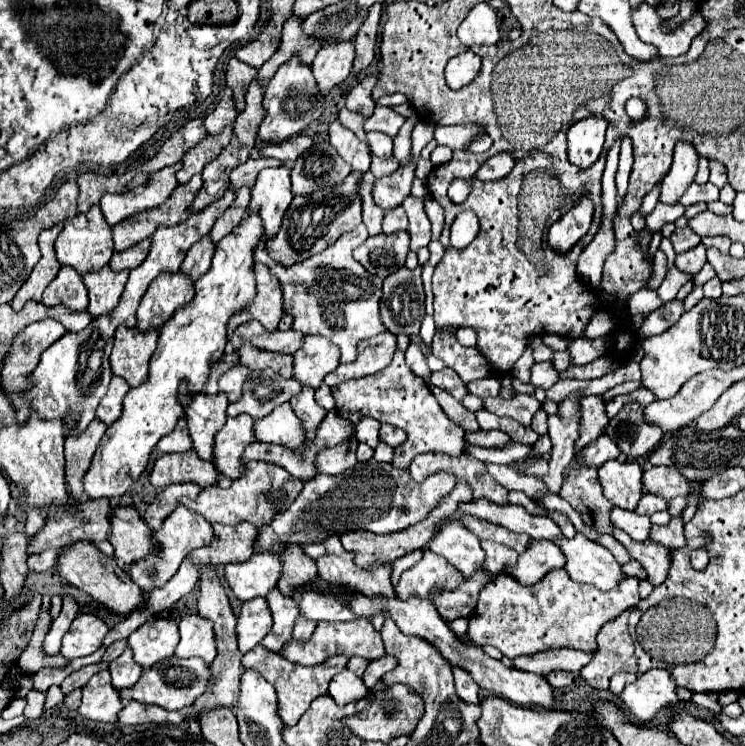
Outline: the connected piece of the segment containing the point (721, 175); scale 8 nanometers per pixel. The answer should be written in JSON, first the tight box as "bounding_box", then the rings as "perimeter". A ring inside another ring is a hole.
{"bounding_box":[711,161,727,187],"perimeter":[[[711,161],[711,165],[719,165],[719,167],[713,167],[711,169],[711,183],[719,183],[719,187],[725,187],[727,185],[727,171],[725,167],[721,167],[721,163],[717,161]]]}

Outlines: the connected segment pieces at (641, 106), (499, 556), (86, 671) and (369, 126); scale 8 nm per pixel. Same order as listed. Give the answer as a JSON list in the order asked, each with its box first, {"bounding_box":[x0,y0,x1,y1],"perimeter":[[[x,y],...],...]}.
[{"bounding_box":[625,97,647,121],"perimeter":[[[631,97],[625,105],[626,113],[633,121],[643,121],[647,117],[647,103],[643,99]]]},{"bounding_box":[481,541,517,573],"perimeter":[[[481,541],[483,551],[487,553],[487,561],[485,561],[485,569],[491,573],[499,573],[501,567],[505,565],[515,565],[517,561],[517,553],[501,543],[493,543],[493,541]]]},{"bounding_box":[59,663,109,695],"perimeter":[[[95,663],[95,665],[87,665],[87,667],[83,667],[83,669],[79,669],[79,671],[73,671],[73,673],[71,673],[69,677],[65,677],[65,681],[59,685],[61,691],[63,691],[63,695],[69,695],[73,689],[85,687],[85,683],[87,683],[97,671],[107,669],[107,667],[109,667],[107,663]]]},{"bounding_box":[365,107,405,137],"perimeter":[[[375,107],[373,117],[369,117],[365,123],[365,131],[381,131],[389,137],[395,137],[403,123],[405,117],[395,113],[391,107]]]}]

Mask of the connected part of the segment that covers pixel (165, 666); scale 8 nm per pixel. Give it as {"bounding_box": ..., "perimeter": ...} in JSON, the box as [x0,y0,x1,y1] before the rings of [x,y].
{"bounding_box":[119,657,211,709],"perimeter":[[[169,657],[169,659],[157,661],[151,669],[145,669],[141,679],[133,687],[123,689],[119,695],[125,701],[159,705],[163,709],[183,709],[183,707],[189,707],[207,689],[209,677],[211,677],[211,671],[209,671],[209,665],[205,661]]]}

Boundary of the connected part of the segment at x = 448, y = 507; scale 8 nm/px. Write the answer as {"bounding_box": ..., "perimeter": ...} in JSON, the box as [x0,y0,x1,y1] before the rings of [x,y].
{"bounding_box":[341,479,473,569],"perimeter":[[[459,479],[459,481],[457,481],[457,487],[455,487],[449,495],[445,495],[445,497],[437,503],[437,507],[435,507],[421,523],[417,523],[415,527],[409,527],[407,531],[399,531],[399,533],[395,533],[395,535],[375,535],[375,533],[371,533],[371,531],[359,529],[359,531],[349,531],[349,533],[345,533],[341,539],[343,539],[345,549],[355,555],[355,563],[357,563],[357,567],[361,567],[361,569],[367,569],[369,565],[381,563],[381,561],[385,561],[385,559],[387,559],[387,563],[391,563],[391,561],[395,561],[397,557],[403,557],[403,555],[407,555],[407,553],[411,553],[411,551],[415,551],[415,549],[427,549],[429,539],[433,539],[433,535],[435,535],[437,523],[441,523],[441,521],[445,521],[445,519],[451,519],[453,513],[457,511],[459,501],[471,501],[471,499],[473,499],[473,491],[471,491],[469,483],[465,483],[465,481]]]}

